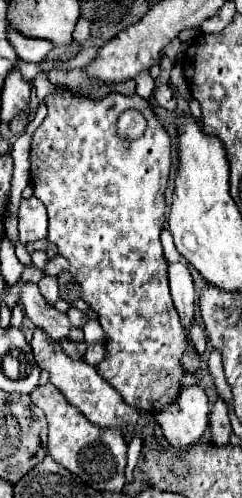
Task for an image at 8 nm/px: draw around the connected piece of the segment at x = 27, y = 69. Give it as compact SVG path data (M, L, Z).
M20 61L19 62L19 70L23 76L23 78L27 81L32 82L34 77L44 70L50 70L50 68L54 68L55 61L45 61L41 64L34 64L29 62Z

